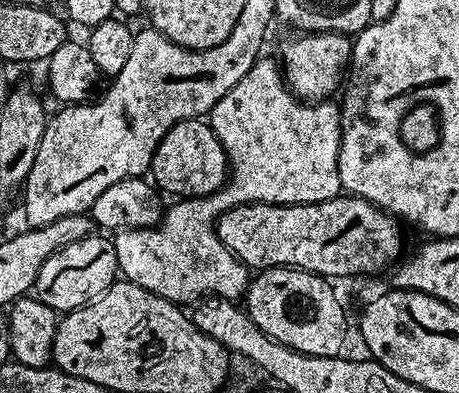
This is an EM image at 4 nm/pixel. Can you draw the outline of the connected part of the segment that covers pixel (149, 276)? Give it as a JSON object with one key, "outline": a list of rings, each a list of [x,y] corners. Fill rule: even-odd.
{"outline":[[[268,55],[262,56],[251,67],[249,71],[240,79],[235,87],[231,88],[217,103],[213,109],[207,114],[207,123],[213,129],[213,134],[219,139],[219,143],[225,148],[225,159],[227,162],[227,180],[224,185],[215,193],[210,193],[204,197],[191,197],[188,199],[174,200],[174,205],[164,210],[163,216],[158,225],[154,225],[152,229],[123,229],[120,230],[112,238],[115,247],[115,255],[117,256],[117,267],[120,276],[127,281],[133,281],[139,287],[143,287],[147,291],[157,293],[160,297],[166,297],[168,301],[174,303],[182,303],[181,301],[192,302],[194,300],[193,293],[201,293],[197,295],[212,295],[215,297],[227,297],[230,299],[241,299],[245,296],[245,290],[249,287],[251,273],[246,266],[242,265],[231,251],[227,251],[227,247],[223,247],[223,243],[217,237],[215,222],[221,214],[226,213],[229,209],[234,209],[236,205],[310,205],[311,203],[319,203],[326,201],[332,197],[338,196],[342,192],[341,180],[339,179],[339,167],[337,160],[339,159],[339,151],[341,150],[341,111],[340,108],[332,100],[326,99],[316,103],[301,100],[288,85],[285,84],[285,75],[282,66],[276,60],[273,61]]]}

